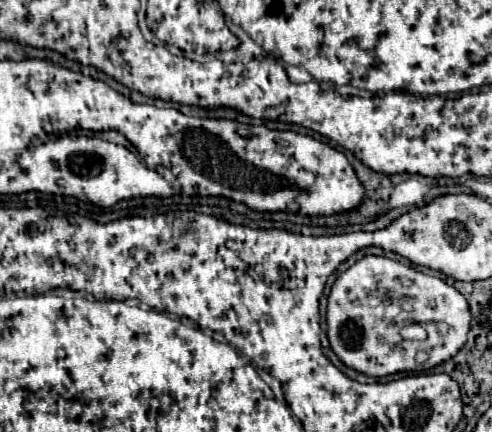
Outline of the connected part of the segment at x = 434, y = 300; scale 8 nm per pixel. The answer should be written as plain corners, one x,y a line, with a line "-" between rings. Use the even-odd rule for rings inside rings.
365,255
337,277
329,293
327,337
331,349
347,367
371,377
385,377
399,371
425,371
451,359
465,345
469,327
469,305
453,285
389,257
-
387,299
407,299
413,305
413,311
401,313
401,321
427,321
425,341
403,341
399,335
401,325
383,319
-
439,323
445,323
449,331
439,333
-
417,351
427,353
427,361
421,365
417,365

